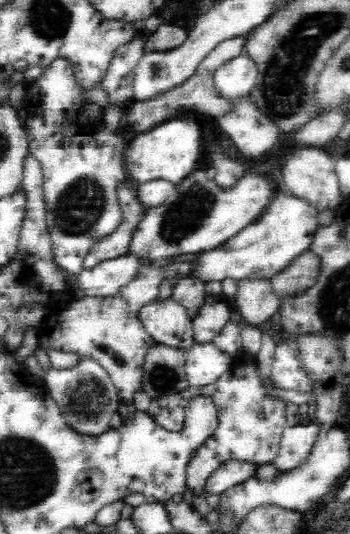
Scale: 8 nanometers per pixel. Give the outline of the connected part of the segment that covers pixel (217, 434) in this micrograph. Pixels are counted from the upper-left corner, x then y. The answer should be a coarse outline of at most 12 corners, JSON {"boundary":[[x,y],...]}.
{"boundary":[[254,357],[243,378],[199,387],[218,426],[187,465],[186,486],[203,494],[225,460],[275,458],[285,401],[263,393]]}

